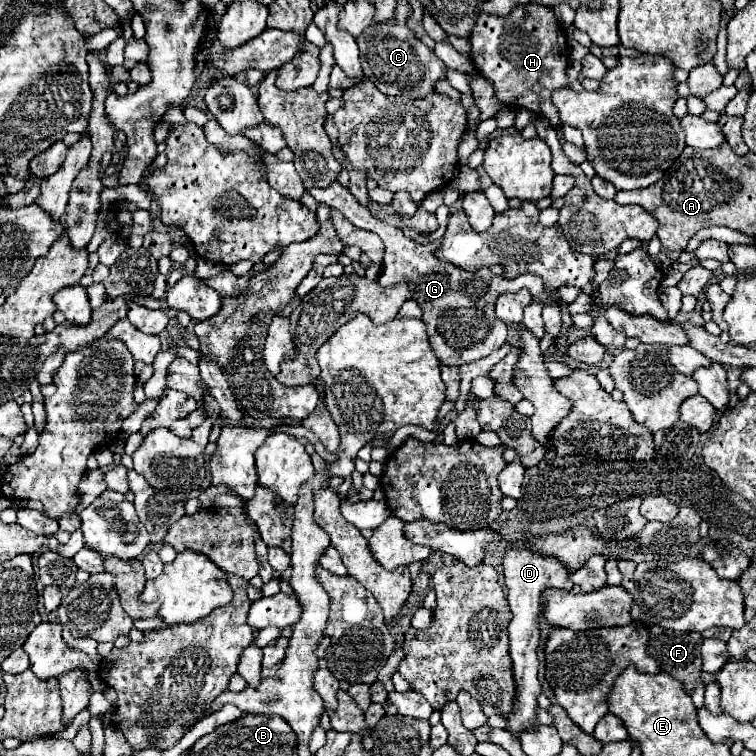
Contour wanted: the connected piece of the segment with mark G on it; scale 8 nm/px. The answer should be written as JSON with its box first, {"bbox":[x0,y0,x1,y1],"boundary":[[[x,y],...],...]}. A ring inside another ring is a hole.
{"bbox":[310,183,544,365],"boundary":[[[332,183],[328,189],[312,189],[310,191],[318,203],[326,203],[334,209],[338,209],[350,223],[354,223],[360,229],[376,233],[384,245],[384,261],[382,261],[382,273],[378,277],[378,283],[382,287],[388,287],[392,283],[398,283],[400,279],[406,279],[410,285],[414,301],[424,311],[422,321],[428,327],[430,345],[436,351],[436,357],[442,365],[466,365],[476,359],[482,359],[490,355],[492,351],[500,349],[506,343],[506,323],[500,321],[494,315],[494,301],[496,295],[504,291],[516,291],[530,287],[530,293],[536,295],[536,299],[542,295],[544,285],[540,283],[540,277],[536,275],[518,275],[516,279],[504,279],[500,275],[494,275],[490,269],[480,269],[476,273],[464,271],[452,263],[440,261],[434,257],[434,251],[440,247],[440,241],[420,245],[404,233],[376,217],[368,211],[368,207],[362,207],[350,191],[346,191],[340,183]]]}

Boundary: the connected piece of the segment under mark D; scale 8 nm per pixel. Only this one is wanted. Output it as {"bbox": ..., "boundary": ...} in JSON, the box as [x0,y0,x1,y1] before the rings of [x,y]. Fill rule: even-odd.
{"bbox":[504,547,574,737],"boundary":[[[508,547],[504,555],[504,583],[508,587],[508,603],[512,611],[512,621],[508,625],[510,633],[510,657],[514,663],[514,679],[516,679],[516,703],[514,713],[508,715],[508,731],[516,737],[520,737],[520,731],[526,731],[528,727],[536,727],[536,697],[542,691],[538,681],[538,643],[540,643],[540,629],[538,629],[538,617],[542,615],[540,595],[546,587],[556,587],[570,591],[574,583],[570,581],[572,569],[568,569],[564,563],[560,563],[556,557],[534,553],[528,547]]]}

